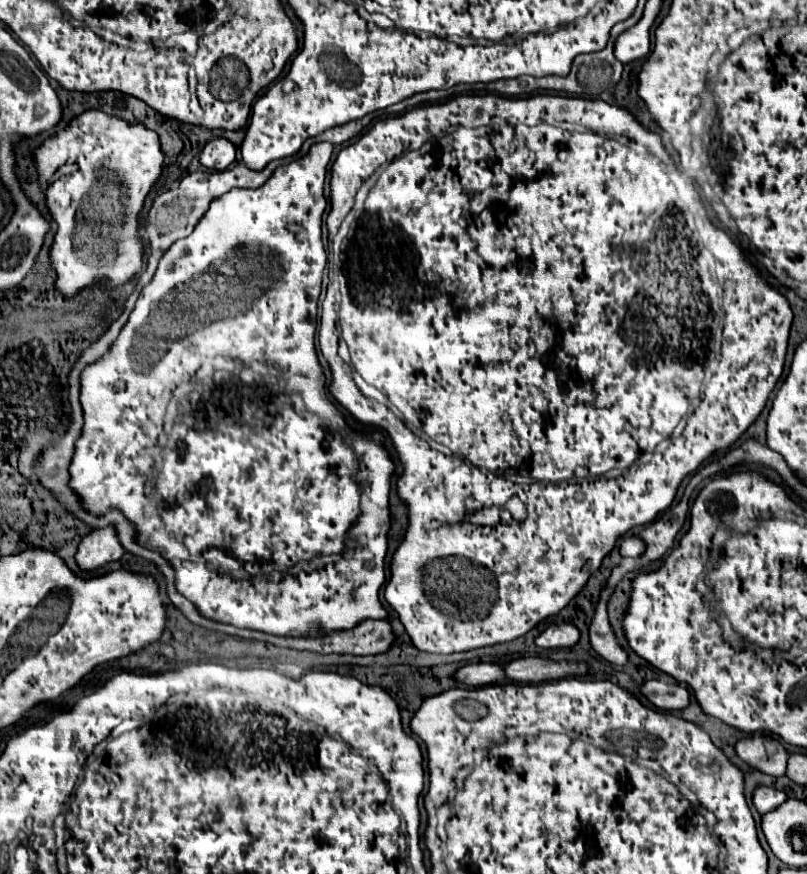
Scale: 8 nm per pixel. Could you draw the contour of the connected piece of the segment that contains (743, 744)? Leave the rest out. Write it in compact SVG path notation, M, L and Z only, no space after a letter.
M762 733L740 739L736 743L736 755L750 767L772 777L782 777L786 771L786 749L782 747L782 743L778 743L774 751L774 739L766 739Z

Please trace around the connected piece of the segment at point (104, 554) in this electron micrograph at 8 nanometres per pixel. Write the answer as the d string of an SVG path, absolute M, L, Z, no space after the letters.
M108 527L86 535L78 545L74 559L82 571L96 571L106 563L118 561L122 555L124 555L124 549L118 543L114 527Z

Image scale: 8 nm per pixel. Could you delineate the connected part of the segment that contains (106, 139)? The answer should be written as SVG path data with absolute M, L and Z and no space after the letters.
M86 111L80 117L72 119L66 129L62 129L54 139L44 141L34 153L40 185L48 199L48 209L52 219L58 223L58 233L54 237L54 245L50 251L52 265L58 273L56 289L72 297L90 287L104 277L112 287L124 285L142 269L144 247L136 237L136 215L142 211L142 201L152 189L154 181L162 173L162 149L158 135L148 131L144 125L128 125L122 119L114 119L104 115L102 111Z

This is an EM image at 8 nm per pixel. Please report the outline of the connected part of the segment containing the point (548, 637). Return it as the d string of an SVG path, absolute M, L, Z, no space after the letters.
M556 623L544 629L534 643L542 649L564 649L564 647L572 647L578 641L578 637L580 631L572 623Z

